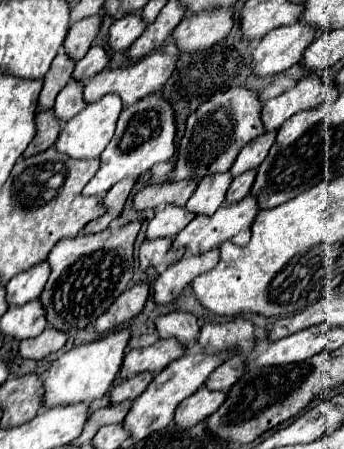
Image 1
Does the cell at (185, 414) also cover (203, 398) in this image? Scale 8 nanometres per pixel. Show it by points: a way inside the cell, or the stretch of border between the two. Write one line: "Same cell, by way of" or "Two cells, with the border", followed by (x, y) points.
Same cell, by way of (195, 408)

